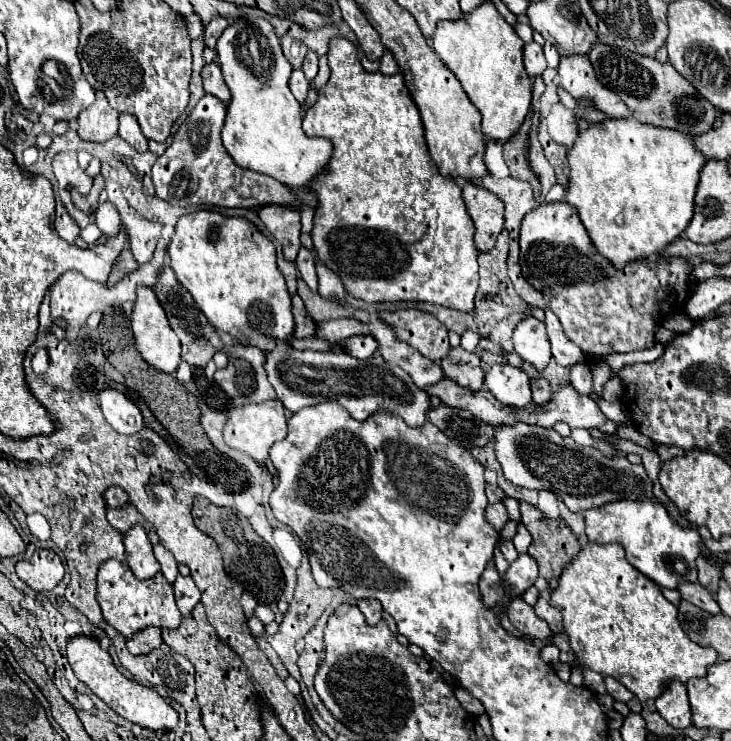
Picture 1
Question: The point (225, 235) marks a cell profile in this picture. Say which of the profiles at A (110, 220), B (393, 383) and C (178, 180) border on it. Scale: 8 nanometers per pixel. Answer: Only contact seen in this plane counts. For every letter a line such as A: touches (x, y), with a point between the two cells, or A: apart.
A: apart
B: touches (275, 346)
C: touches (202, 207)

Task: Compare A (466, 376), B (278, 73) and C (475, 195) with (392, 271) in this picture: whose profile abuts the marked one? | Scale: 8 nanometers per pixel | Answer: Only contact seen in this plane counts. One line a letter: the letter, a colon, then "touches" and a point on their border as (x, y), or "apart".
A: apart
B: touches (320, 137)
C: touches (472, 220)

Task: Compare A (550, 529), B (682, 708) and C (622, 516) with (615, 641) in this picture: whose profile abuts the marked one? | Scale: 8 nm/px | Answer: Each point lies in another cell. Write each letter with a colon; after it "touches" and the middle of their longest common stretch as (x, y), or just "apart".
A: touches (569, 561)
B: touches (667, 684)
C: touches (627, 559)

